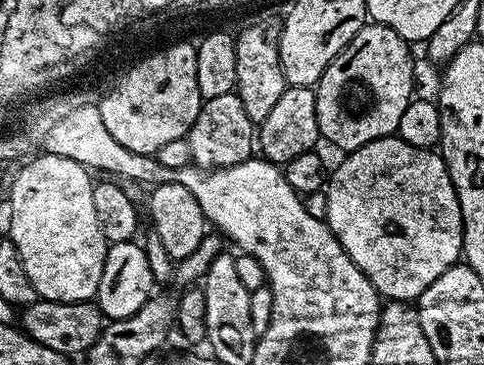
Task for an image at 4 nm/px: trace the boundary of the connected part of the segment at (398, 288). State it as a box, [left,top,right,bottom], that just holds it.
[327,136,465,302]

